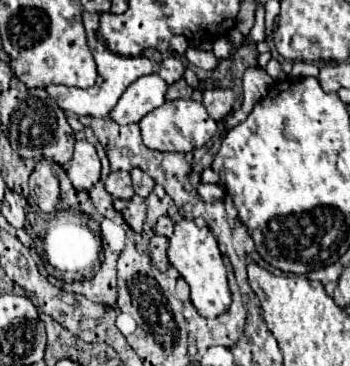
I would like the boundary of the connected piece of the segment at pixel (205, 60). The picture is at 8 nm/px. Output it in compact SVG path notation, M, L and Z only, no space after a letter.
M188 48L186 58L188 58L188 62L192 62L204 70L214 70L218 66L218 58L212 52L204 52L198 48Z

